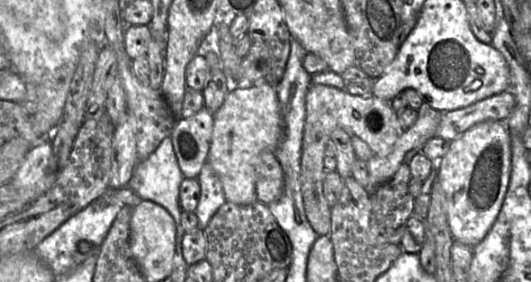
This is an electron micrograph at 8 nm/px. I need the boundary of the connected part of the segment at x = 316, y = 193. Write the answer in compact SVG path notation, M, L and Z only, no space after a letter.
M311 84L306 94L306 116L301 151L301 191L304 210L312 229L319 236L329 236L331 207L325 199L323 180L324 151L332 132L343 129L364 141L375 155L386 155L403 133L397 114L385 101L375 96L355 96L347 90Z

